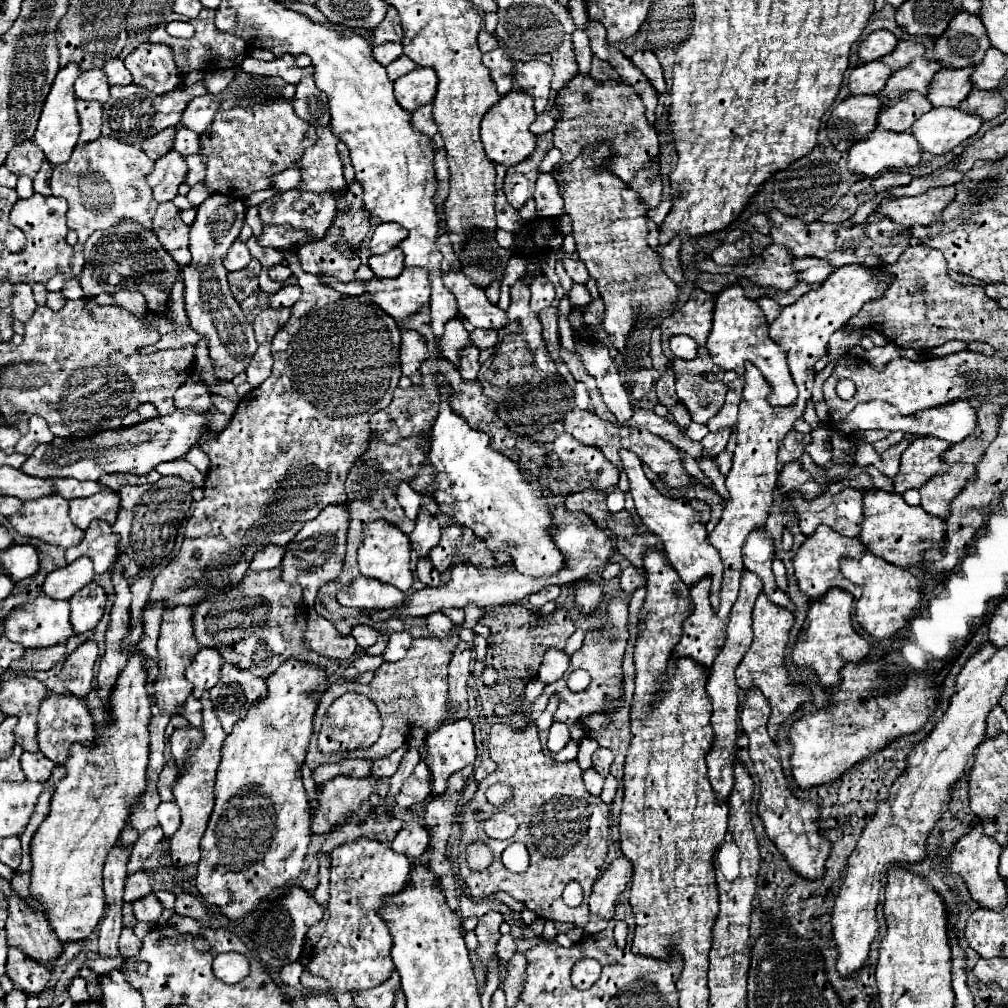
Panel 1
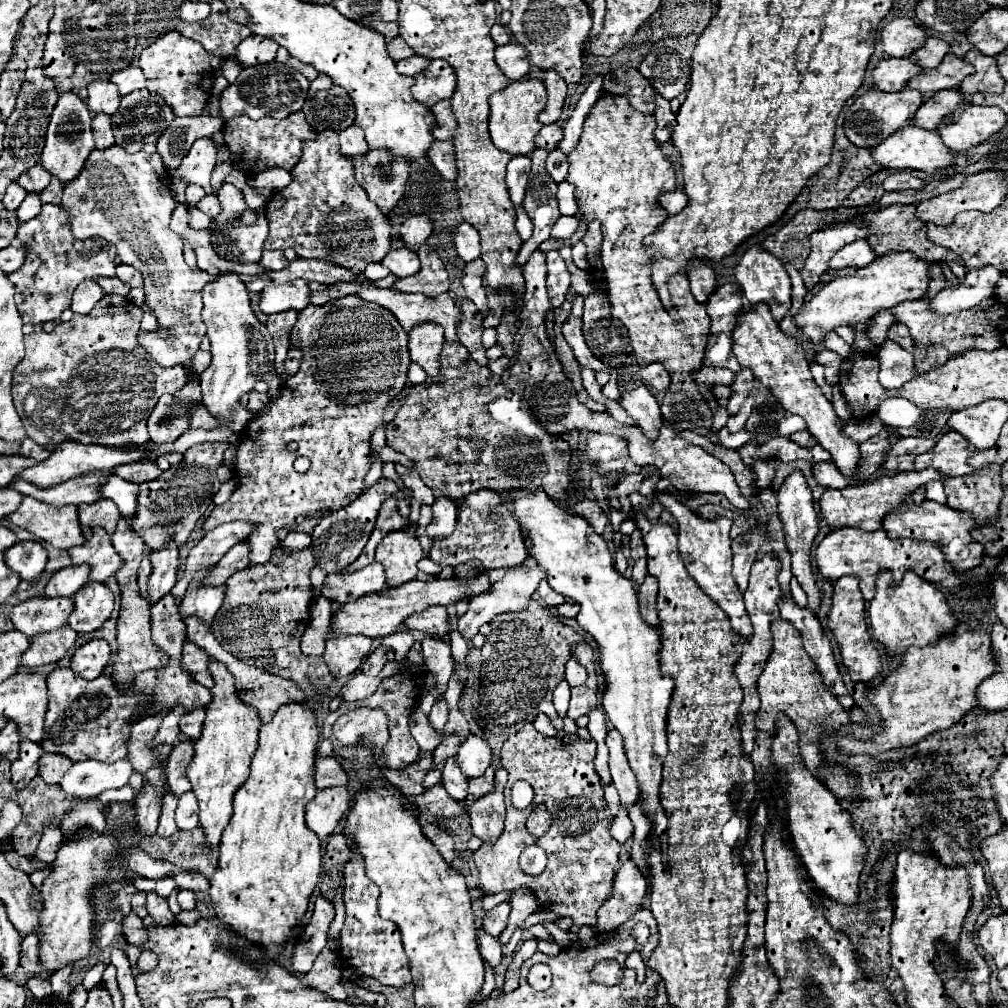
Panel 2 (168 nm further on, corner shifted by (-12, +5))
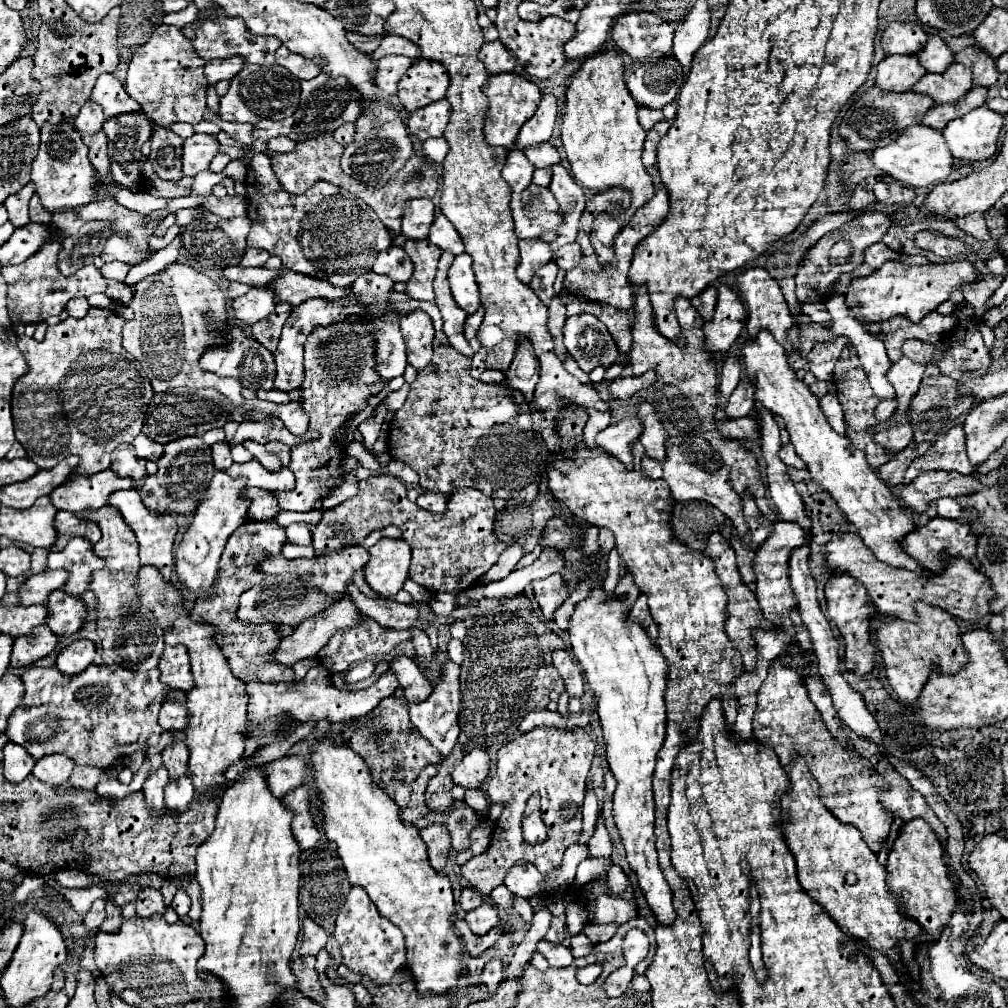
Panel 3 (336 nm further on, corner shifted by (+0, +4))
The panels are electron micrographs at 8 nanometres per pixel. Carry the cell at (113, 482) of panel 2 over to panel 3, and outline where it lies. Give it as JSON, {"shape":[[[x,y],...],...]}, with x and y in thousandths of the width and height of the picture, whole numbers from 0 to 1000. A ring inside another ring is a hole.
{"shape":[[[117,486],[109,492],[109,502],[117,504],[125,516],[125,520],[133,526],[137,538],[139,538],[139,558],[141,560],[149,560],[155,562],[165,575],[169,575],[171,571],[171,563],[173,563],[173,534],[177,530],[177,518],[173,510],[155,510],[149,508],[139,494],[137,486]]]}

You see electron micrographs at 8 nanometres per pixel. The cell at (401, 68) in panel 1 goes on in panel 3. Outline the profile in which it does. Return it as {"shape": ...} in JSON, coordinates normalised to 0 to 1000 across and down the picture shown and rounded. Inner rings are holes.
{"shape":[[[383,56],[373,62],[373,73],[371,73],[371,83],[379,89],[383,95],[393,93],[395,79],[399,73],[407,67],[409,60],[403,56]]]}

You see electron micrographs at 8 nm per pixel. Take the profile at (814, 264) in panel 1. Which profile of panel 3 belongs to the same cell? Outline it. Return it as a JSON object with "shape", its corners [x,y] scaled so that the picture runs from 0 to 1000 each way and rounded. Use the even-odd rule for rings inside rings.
{"shape":[[[871,240],[871,242],[865,242],[861,248],[859,248],[859,262],[863,262],[865,266],[873,266],[877,260],[881,258],[893,258],[893,252],[883,248],[877,240]]]}

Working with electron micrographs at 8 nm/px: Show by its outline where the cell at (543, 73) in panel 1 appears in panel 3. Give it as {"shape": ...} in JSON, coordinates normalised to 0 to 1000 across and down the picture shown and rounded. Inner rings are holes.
{"shape":[[[540,93],[532,113],[518,125],[510,147],[520,149],[520,147],[530,145],[530,143],[546,141],[548,129],[550,129],[550,123],[552,123],[552,113],[554,113],[552,97],[548,93]]]}

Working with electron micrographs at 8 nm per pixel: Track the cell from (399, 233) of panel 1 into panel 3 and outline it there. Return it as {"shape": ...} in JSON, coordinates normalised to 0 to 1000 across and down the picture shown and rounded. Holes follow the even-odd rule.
{"shape":[[[427,196],[407,198],[399,214],[399,232],[409,238],[425,236],[429,220],[431,220],[431,200]]]}

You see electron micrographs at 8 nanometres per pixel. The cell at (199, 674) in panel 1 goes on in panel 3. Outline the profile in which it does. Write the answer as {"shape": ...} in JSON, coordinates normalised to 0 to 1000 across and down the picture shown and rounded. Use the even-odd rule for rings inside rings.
{"shape":[[[181,639],[163,641],[157,663],[159,663],[159,675],[163,679],[167,679],[169,683],[177,683],[177,685],[187,687],[192,681],[187,647],[185,647],[185,643],[181,643]]]}

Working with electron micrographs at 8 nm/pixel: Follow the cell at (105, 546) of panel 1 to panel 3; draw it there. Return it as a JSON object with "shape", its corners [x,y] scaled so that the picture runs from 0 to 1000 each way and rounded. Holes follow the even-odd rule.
{"shape":[[[71,534],[63,546],[48,550],[48,563],[63,563],[69,567],[62,585],[71,591],[79,591],[89,581],[91,567],[103,563],[103,560],[105,558],[91,548],[91,540],[83,534]]]}

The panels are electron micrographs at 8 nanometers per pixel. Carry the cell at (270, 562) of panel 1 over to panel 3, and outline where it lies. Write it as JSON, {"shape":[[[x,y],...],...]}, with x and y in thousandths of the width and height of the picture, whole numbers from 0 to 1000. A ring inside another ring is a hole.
{"shape":[[[288,520],[284,524],[284,532],[290,540],[310,542],[310,524],[306,520]]]}

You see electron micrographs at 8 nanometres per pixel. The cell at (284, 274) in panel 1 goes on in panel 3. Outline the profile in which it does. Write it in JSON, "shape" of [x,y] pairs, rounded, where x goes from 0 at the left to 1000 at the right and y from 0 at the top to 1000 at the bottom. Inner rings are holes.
{"shape":[[[244,246],[244,252],[240,256],[240,264],[260,264],[264,258],[268,256],[266,250],[262,248],[254,248],[254,246]]]}

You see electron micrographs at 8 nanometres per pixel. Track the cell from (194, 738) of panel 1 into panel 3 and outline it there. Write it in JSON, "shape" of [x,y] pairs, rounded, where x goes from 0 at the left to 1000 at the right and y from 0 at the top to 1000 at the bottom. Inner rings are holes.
{"shape":[[[173,688],[171,692],[165,692],[165,698],[161,698],[161,706],[159,706],[159,720],[163,724],[181,726],[185,722],[185,718],[187,718],[185,694],[177,688]]]}

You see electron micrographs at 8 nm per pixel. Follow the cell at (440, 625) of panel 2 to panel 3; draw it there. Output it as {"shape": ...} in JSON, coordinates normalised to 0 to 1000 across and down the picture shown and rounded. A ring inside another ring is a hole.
{"shape":[[[351,577],[343,583],[345,591],[351,593],[351,599],[355,599],[355,605],[367,613],[371,613],[381,623],[389,625],[407,625],[415,619],[415,605],[407,599],[397,599],[391,595],[377,595],[377,593],[365,593],[361,591]]]}

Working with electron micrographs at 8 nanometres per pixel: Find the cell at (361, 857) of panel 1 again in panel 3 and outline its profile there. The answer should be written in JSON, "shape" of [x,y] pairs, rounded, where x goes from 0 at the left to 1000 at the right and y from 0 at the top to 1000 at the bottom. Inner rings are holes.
{"shape":[[[355,879],[349,881],[339,905],[335,907],[331,931],[339,940],[341,956],[359,968],[365,968],[373,976],[387,974],[391,964],[403,956],[403,940],[399,925],[375,907],[371,895]]]}

